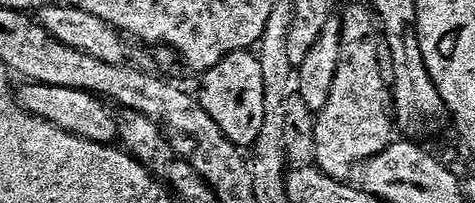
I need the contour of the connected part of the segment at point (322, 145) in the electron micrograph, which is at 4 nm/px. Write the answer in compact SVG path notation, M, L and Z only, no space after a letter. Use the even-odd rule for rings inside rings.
M355 88L348 96L332 92L327 107L316 117L313 156L316 165L333 179L346 179L351 168L380 155L395 141L397 120L391 117L391 98L385 88Z

